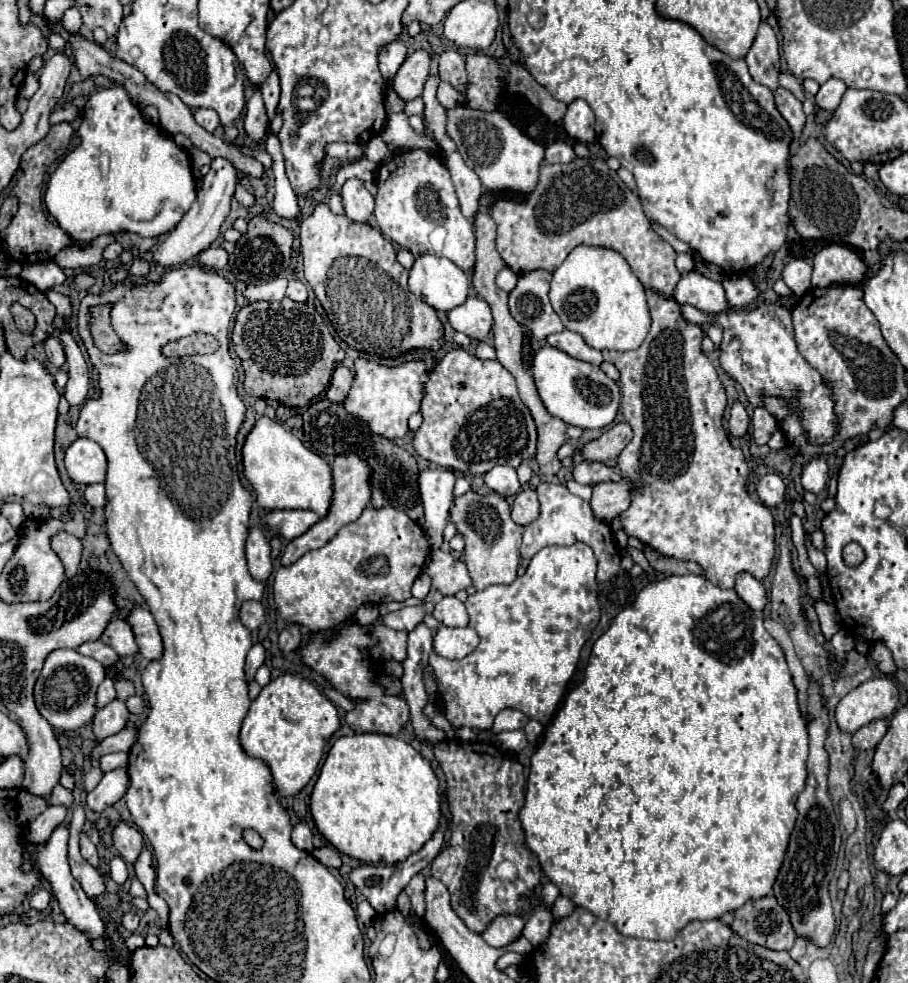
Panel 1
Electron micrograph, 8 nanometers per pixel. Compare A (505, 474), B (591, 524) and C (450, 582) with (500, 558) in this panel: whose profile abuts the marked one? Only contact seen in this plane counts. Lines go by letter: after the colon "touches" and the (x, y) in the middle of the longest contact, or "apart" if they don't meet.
A: touches (497, 493)
B: touches (520, 545)
C: touches (467, 570)

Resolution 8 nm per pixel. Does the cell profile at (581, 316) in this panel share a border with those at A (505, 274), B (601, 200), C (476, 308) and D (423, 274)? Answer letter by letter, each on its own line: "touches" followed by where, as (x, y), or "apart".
A: apart
B: touches (607, 249)
C: apart
D: apart

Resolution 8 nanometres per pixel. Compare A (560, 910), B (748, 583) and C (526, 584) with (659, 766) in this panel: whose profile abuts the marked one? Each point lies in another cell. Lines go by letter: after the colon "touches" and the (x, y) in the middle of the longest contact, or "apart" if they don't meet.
A: touches (571, 899)
B: touches (745, 602)
C: touches (558, 708)

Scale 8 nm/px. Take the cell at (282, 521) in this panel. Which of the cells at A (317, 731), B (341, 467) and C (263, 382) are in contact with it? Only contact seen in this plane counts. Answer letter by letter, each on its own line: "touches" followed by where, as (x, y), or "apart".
A: apart
B: touches (306, 531)
C: apart

